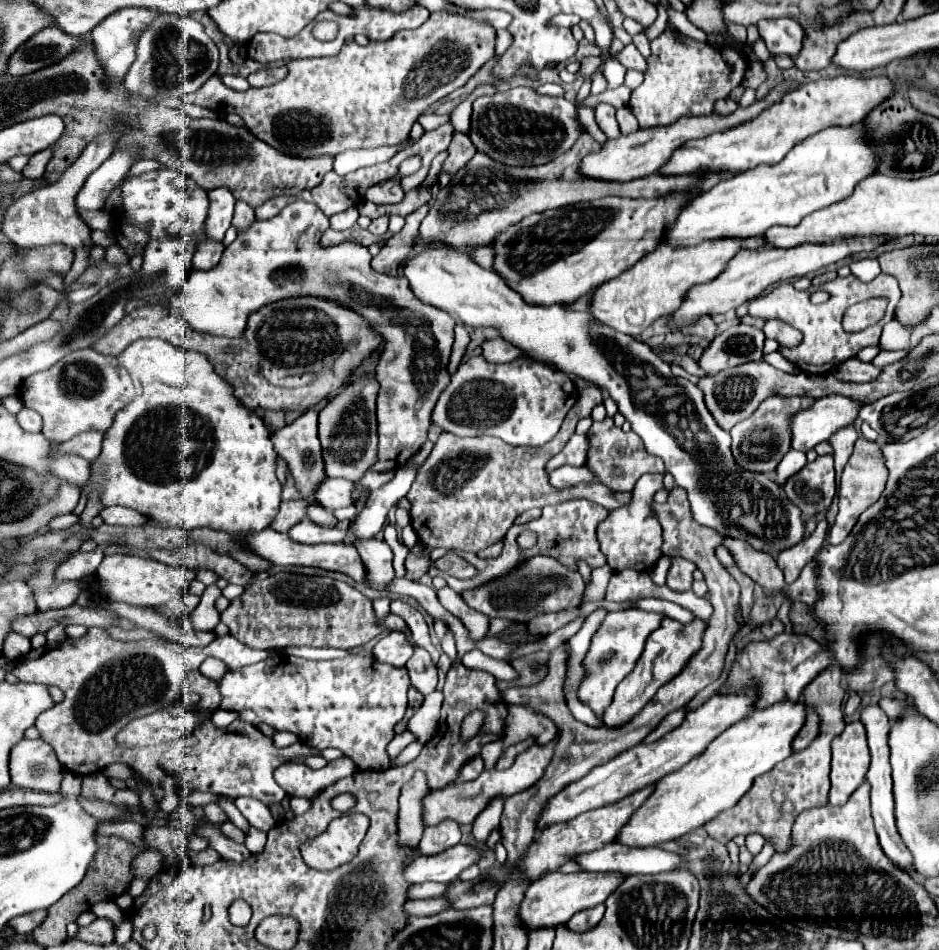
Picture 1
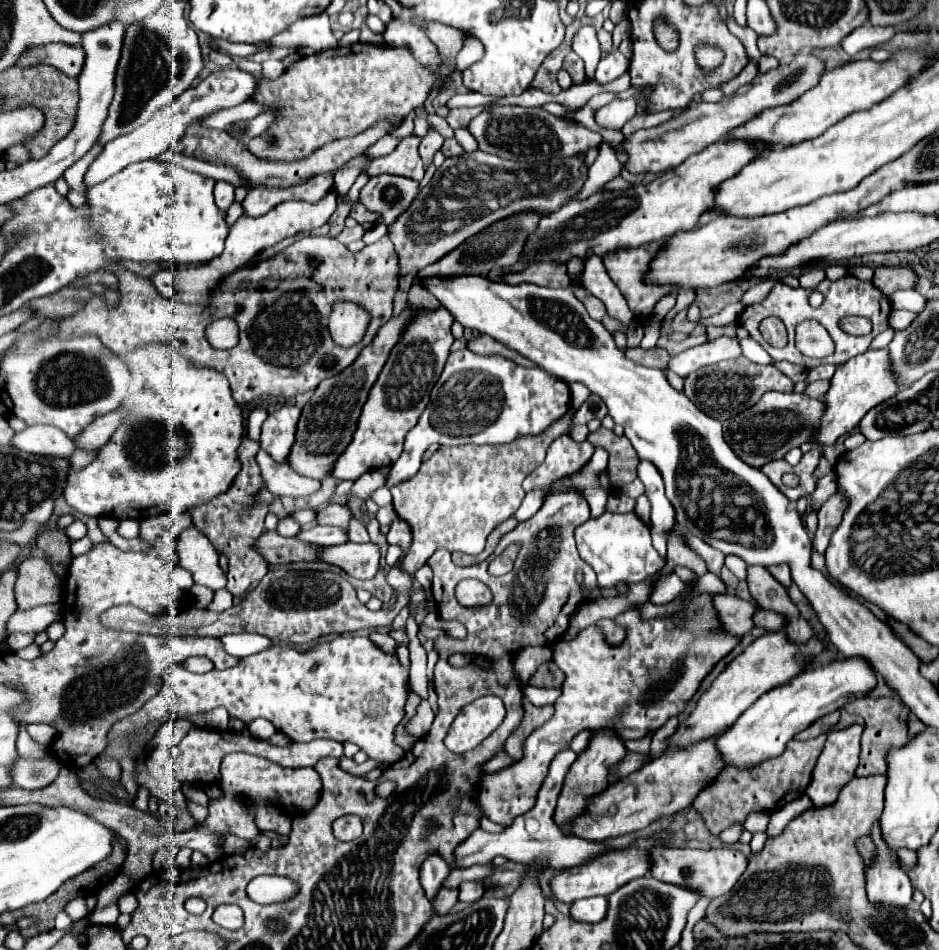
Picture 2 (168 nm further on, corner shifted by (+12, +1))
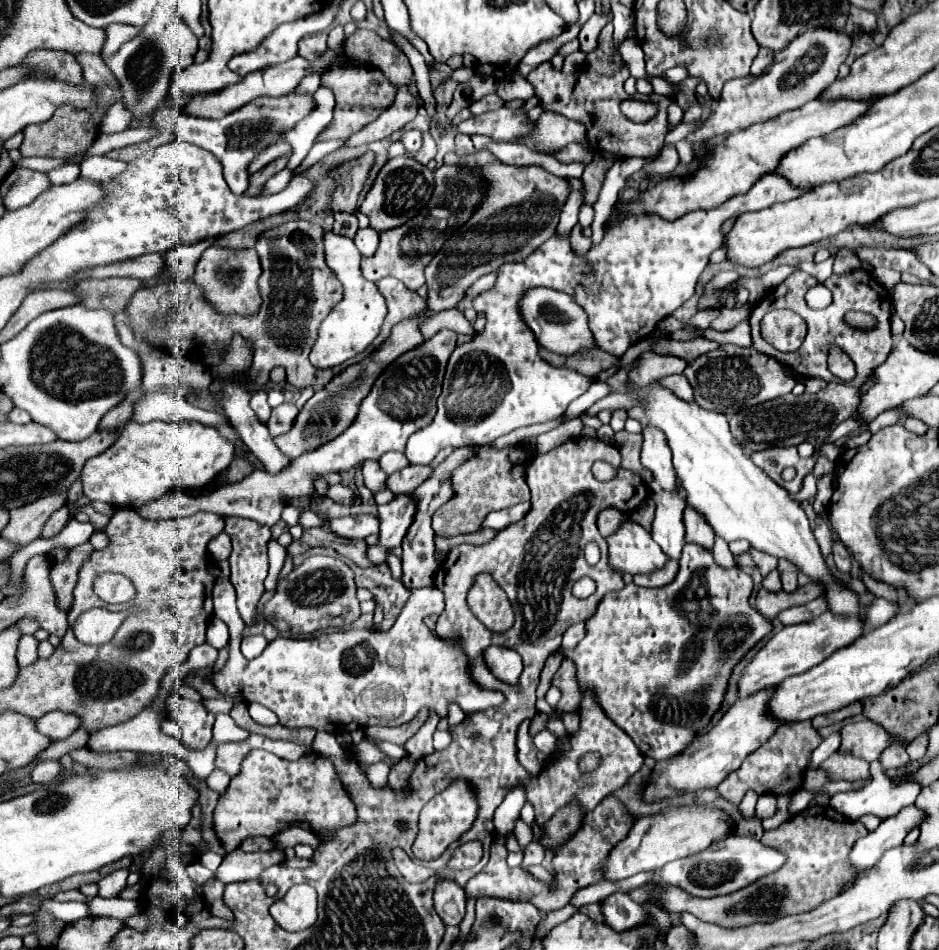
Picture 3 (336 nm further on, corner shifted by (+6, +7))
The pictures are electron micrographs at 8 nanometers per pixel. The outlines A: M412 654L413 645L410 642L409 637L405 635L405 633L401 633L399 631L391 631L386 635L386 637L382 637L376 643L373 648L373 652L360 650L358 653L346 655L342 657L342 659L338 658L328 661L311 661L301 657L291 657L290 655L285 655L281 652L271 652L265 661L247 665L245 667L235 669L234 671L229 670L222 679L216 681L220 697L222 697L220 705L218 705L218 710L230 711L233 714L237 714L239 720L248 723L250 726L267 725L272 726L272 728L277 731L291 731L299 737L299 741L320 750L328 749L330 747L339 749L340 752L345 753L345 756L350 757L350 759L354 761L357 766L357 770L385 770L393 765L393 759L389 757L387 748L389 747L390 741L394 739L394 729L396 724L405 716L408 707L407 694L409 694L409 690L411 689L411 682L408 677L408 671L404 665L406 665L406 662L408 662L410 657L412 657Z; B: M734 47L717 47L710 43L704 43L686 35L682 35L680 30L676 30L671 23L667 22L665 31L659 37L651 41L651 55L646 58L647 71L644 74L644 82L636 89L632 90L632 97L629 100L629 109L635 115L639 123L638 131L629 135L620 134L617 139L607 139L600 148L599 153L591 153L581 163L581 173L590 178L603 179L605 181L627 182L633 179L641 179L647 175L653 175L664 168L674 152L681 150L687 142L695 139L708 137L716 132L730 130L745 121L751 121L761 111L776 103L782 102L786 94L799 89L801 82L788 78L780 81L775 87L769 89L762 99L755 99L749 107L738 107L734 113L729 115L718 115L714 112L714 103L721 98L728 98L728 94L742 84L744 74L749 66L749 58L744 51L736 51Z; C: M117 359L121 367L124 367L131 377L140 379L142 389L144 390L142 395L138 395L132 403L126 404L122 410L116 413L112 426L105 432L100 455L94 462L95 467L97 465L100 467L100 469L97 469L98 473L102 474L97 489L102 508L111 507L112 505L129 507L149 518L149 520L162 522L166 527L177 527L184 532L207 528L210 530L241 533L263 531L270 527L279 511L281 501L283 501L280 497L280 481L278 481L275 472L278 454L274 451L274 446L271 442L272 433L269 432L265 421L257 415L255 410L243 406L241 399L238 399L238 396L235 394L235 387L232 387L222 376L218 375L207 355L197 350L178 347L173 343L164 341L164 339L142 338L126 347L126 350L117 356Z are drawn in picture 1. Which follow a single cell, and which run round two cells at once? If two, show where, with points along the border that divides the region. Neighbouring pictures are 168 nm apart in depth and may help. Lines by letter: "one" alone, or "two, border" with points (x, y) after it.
A: two, border (373, 652), (380, 661), (403, 667)
B: two, border (713, 112), (710, 111), (699, 115), (684, 115), (674, 122), (639, 128)
C: one

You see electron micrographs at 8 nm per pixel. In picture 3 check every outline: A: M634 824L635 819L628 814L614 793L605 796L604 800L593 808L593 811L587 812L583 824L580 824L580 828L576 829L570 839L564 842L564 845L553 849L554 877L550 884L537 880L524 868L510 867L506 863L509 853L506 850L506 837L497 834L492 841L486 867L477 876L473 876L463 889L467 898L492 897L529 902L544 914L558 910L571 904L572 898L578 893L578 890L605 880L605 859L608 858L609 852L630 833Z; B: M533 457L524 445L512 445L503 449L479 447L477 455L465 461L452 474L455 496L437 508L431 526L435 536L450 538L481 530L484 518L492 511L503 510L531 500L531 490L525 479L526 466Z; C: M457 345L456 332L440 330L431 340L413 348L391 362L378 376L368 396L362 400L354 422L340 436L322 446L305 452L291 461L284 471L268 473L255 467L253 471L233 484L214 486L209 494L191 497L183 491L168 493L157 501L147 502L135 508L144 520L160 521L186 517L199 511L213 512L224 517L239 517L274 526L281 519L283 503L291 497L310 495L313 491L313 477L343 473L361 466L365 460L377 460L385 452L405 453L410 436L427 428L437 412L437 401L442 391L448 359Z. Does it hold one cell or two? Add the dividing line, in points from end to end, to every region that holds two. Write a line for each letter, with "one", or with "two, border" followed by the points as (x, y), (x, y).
A: one
B: one
C: one

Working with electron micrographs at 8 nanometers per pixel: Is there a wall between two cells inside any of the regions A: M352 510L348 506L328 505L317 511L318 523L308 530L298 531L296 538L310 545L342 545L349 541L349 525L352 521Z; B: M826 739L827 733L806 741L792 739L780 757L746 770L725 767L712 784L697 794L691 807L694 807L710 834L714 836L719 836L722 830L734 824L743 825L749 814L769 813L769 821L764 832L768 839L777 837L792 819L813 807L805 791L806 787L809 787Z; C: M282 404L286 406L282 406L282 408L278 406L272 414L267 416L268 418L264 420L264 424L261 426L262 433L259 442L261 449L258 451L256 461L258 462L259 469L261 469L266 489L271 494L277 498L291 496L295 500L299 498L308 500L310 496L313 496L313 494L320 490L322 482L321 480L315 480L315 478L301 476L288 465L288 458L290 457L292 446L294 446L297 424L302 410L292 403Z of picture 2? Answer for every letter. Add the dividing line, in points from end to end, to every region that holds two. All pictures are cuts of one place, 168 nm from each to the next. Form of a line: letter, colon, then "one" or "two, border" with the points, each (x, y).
A: two, border (318, 525), (336, 525), (347, 533)
B: two, border (804, 794), (786, 803), (769, 813)
C: two, border (261, 449), (266, 451), (276, 461), (287, 464)

